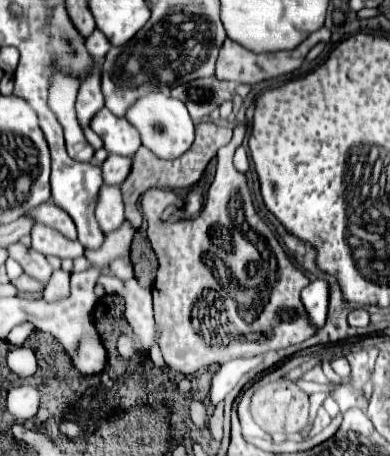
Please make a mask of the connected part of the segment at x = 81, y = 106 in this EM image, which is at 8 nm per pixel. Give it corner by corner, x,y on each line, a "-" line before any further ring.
97,64
97,68
83,80
79,94
77,94
77,102
75,102
75,112
79,118
81,128
89,126
91,118
105,106
103,102
103,94
101,94
101,66

